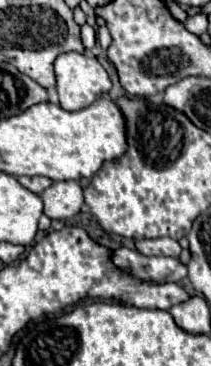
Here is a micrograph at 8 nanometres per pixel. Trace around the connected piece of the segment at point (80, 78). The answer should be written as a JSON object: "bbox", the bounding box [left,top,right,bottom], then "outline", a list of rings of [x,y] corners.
{"bbox":[54,51,112,109],"outline":[[[74,51],[62,53],[56,59],[54,69],[62,109],[84,109],[112,89],[112,81],[96,57]]]}

